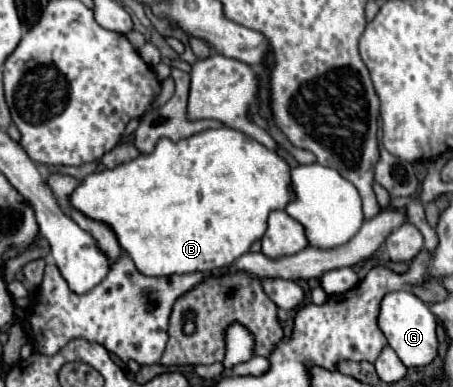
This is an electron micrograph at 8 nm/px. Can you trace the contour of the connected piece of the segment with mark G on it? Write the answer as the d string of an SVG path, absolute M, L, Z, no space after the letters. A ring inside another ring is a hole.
M403 288L383 296L379 306L379 328L387 338L387 344L397 352L401 362L407 368L425 366L437 356L437 334L435 334L435 316L425 302L421 302L411 290Z

